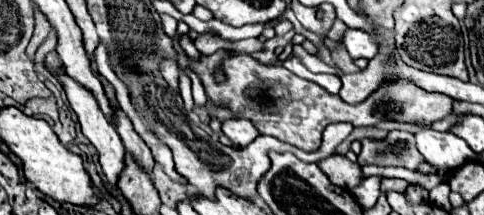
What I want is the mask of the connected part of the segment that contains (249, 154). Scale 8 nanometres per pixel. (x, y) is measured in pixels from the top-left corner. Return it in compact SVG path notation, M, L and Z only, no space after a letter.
M113 68L113 72L129 88L131 102L133 102L135 110L139 112L139 116L143 118L147 130L151 130L161 142L165 142L171 148L173 160L175 160L175 170L199 194L203 194L207 198L215 196L217 186L225 186L227 190L231 190L233 194L241 196L241 198L249 198L249 196L257 194L257 182L271 166L267 152L273 148L275 150L291 150L293 148L273 136L259 136L249 146L239 148L239 150L223 146L221 142L211 140L209 134L205 134L203 130L197 130L197 126L189 126L187 116L183 112L181 96L167 86L167 82L163 80L163 76L159 72L131 72L129 74L127 70L121 72L119 68Z

